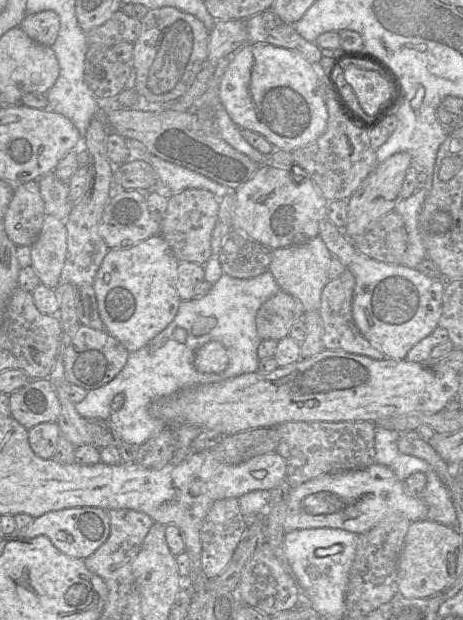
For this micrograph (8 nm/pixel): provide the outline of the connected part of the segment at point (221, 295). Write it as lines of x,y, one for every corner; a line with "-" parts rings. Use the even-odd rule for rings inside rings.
268,270
261,275
250,279
238,279
223,274
213,284
209,293
198,300
181,301
174,320
147,345
141,349
130,352
127,362
119,374
104,386
88,391
84,400
75,404
77,412
87,420
108,420
123,441
140,446
148,439
158,434
167,425
152,414
152,405
159,399
172,396
179,391
199,385
220,382
246,373
254,373
258,369
258,346
260,338
256,327
256,315
259,308
269,298
281,290
277,281
-
203,318
216,318
216,325
208,333
196,337
192,334
192,327
-
210,341
218,341
225,348
229,356
229,364
221,373
200,373
194,367
196,351
-
117,394
125,395
123,406
115,413
111,413
110,405

